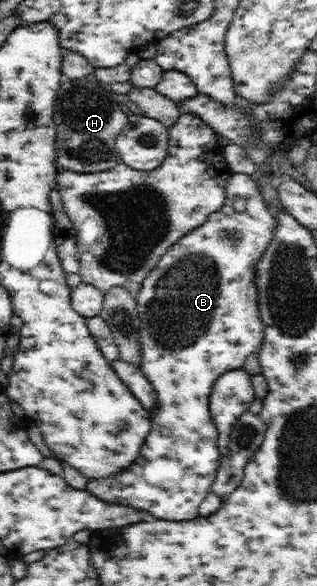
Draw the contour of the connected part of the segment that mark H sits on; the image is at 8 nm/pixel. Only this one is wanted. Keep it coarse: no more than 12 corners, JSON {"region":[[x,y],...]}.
{"region":[[65,79],[54,108],[61,171],[121,162],[116,91]]}

